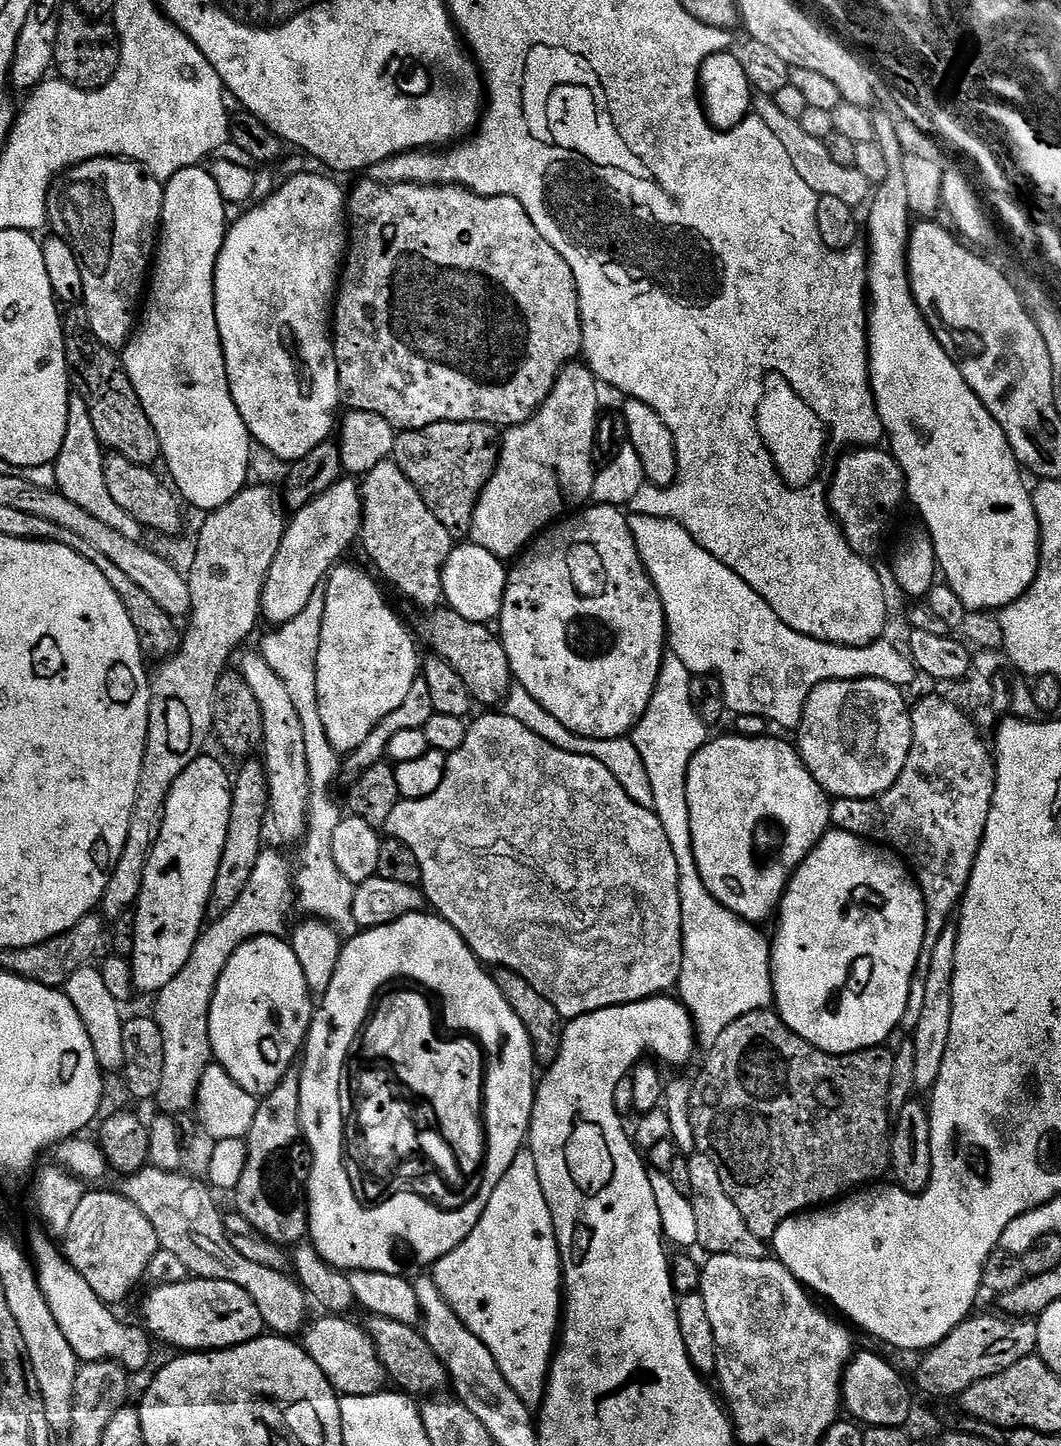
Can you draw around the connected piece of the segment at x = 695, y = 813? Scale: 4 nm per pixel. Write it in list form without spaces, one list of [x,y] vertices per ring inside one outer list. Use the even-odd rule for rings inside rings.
[[[720,736],[717,738],[717,740],[712,738],[705,743],[704,747],[698,750],[698,754],[694,754],[694,758],[688,767],[688,777],[686,778],[686,802],[690,806],[690,838],[692,839],[692,845],[694,846],[694,858],[700,856],[698,874],[702,874],[702,882],[712,884],[712,880],[756,880],[756,876],[764,876],[764,900],[760,900],[760,904],[764,904],[764,919],[766,922],[771,921],[773,917],[777,915],[780,907],[780,899],[784,897],[784,892],[788,889],[789,878],[795,874],[797,866],[799,866],[799,864],[801,864],[801,862],[808,857],[810,850],[814,850],[814,846],[817,844],[817,842],[828,833],[832,823],[831,808],[833,801],[830,799],[828,793],[825,792],[824,788],[822,786],[818,786],[818,782],[814,777],[812,777],[810,770],[802,762],[799,751],[797,751],[797,749],[793,747],[789,741],[788,744],[784,740],[775,740],[775,738],[772,736]],[[764,828],[768,828],[768,848],[764,848],[764,840],[756,840],[756,836],[760,836],[760,832],[764,832]],[[760,848],[764,848],[764,852],[768,852],[768,868],[760,868],[760,860],[756,860],[756,852],[760,852]]]

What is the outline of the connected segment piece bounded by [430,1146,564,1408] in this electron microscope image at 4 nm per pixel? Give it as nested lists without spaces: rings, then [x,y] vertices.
[[[527,1146],[521,1148],[520,1153],[514,1158],[514,1162],[510,1162],[510,1170],[506,1170],[506,1174],[502,1174],[502,1182],[498,1182],[498,1186],[494,1186],[494,1194],[490,1194],[490,1202],[486,1206],[478,1226],[474,1226],[470,1235],[453,1252],[436,1261],[430,1275],[433,1280],[440,1276],[440,1293],[446,1298],[446,1302],[454,1312],[458,1314],[458,1318],[462,1318],[464,1325],[484,1343],[486,1350],[490,1350],[490,1354],[494,1354],[494,1362],[498,1366],[498,1370],[502,1370],[506,1382],[509,1382],[511,1388],[518,1394],[521,1403],[530,1408],[534,1408],[534,1405],[537,1407],[543,1401],[547,1389],[548,1370],[552,1363],[554,1349],[558,1344],[558,1333],[562,1328],[564,1264],[560,1261],[556,1227],[552,1221],[550,1206],[546,1206],[546,1194],[542,1194],[542,1182],[538,1182],[538,1166],[534,1162],[534,1154],[531,1148]]]

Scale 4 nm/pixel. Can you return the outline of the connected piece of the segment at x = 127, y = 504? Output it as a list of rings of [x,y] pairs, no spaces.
[[[108,454],[104,458],[104,473],[106,474],[106,487],[110,490],[114,502],[126,510],[140,523],[141,529],[153,528],[164,536],[176,536],[184,524],[184,516],[180,513],[182,500],[174,491],[173,485],[167,479],[160,480],[160,476],[151,467],[135,464],[119,454]]]

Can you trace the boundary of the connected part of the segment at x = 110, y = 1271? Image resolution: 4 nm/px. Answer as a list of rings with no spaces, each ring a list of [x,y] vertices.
[[[88,1190],[79,1203],[78,1210],[74,1211],[67,1235],[62,1240],[62,1250],[68,1260],[75,1268],[83,1271],[98,1298],[105,1302],[126,1299],[135,1290],[136,1283],[140,1279],[142,1281],[145,1279],[151,1260],[160,1249],[160,1239],[154,1226],[150,1224],[150,1218],[134,1202],[130,1202],[116,1190],[112,1192]]]

